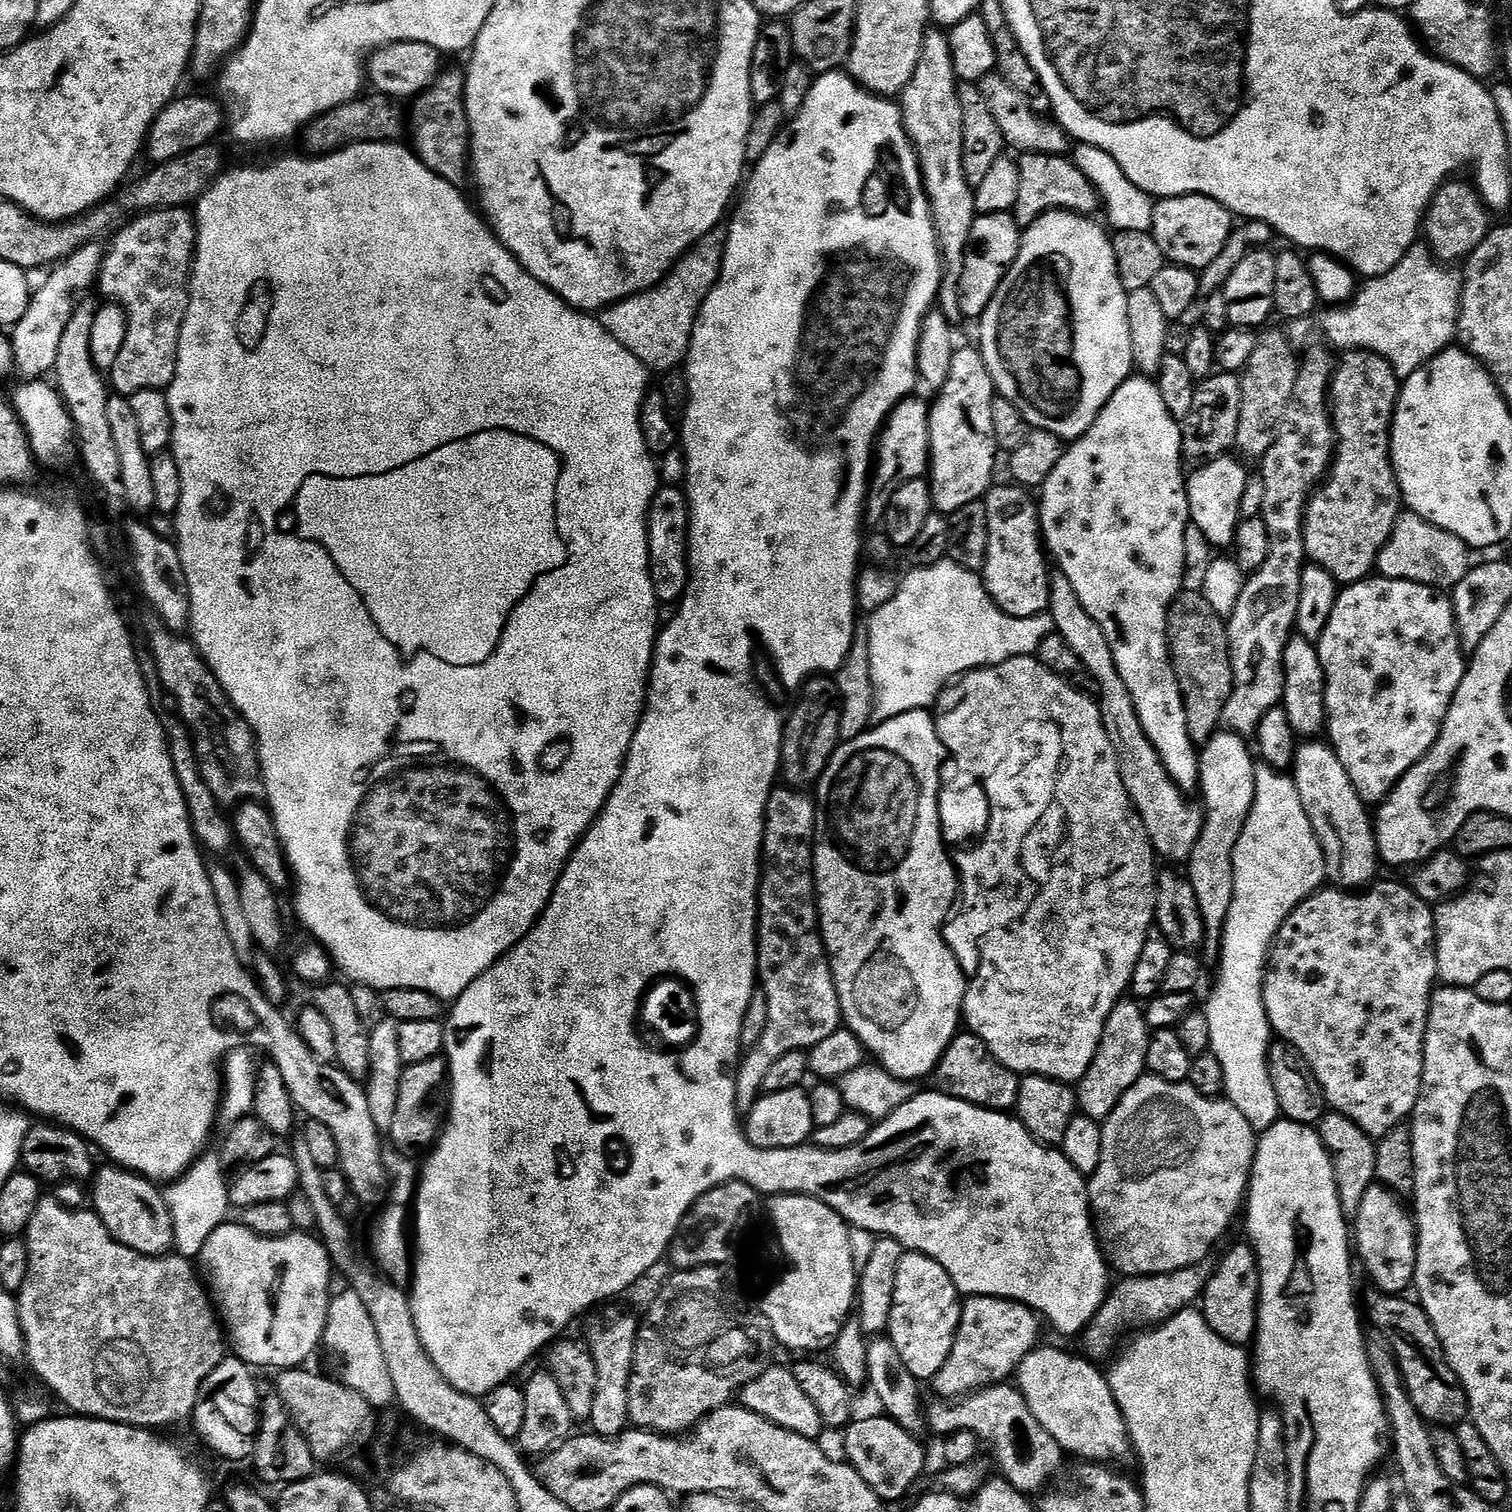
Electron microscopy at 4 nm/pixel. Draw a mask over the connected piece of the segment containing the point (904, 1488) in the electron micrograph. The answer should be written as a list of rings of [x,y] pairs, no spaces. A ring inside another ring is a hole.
[[[883,1414],[868,1416],[865,1420],[853,1419],[843,1429],[844,1452],[847,1463],[851,1464],[858,1474],[862,1474],[862,1482],[878,1494],[885,1502],[900,1500],[916,1484],[916,1479],[924,1472],[924,1448],[913,1433],[902,1430],[898,1422],[888,1419]]]

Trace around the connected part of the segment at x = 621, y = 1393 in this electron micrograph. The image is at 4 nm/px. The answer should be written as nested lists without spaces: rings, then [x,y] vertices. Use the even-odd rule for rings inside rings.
[[[616,1312],[613,1316],[604,1316],[588,1328],[586,1347],[594,1358],[598,1370],[598,1386],[594,1396],[594,1410],[590,1421],[591,1431],[598,1436],[613,1438],[625,1431],[630,1424],[630,1378],[636,1361],[636,1337],[638,1320],[628,1312]]]

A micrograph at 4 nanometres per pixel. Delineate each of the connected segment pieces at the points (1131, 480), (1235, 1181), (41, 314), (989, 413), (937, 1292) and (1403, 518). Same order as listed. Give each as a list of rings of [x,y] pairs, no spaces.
[[[1133,374],[1122,382],[1122,386],[1118,386],[1118,390],[1114,390],[1110,402],[1106,402],[1106,406],[1100,411],[1094,422],[1094,426],[1090,426],[1090,430],[1086,430],[1086,434],[1082,434],[1065,447],[1062,462],[1058,462],[1058,466],[1054,466],[1054,471],[1050,473],[1050,478],[1046,478],[1042,489],[1044,497],[1041,495],[1038,503],[1040,530],[1055,567],[1062,574],[1066,574],[1066,578],[1070,578],[1070,586],[1074,586],[1074,594],[1078,594],[1078,602],[1082,602],[1082,606],[1086,606],[1086,614],[1090,614],[1090,618],[1094,618],[1094,622],[1098,622],[1098,626],[1106,634],[1106,642],[1110,642],[1110,654],[1114,654],[1114,666],[1118,666],[1118,674],[1122,674],[1122,682],[1126,682],[1126,690],[1130,690],[1130,698],[1134,702],[1138,722],[1142,722],[1142,730],[1146,734],[1146,738],[1150,738],[1154,750],[1158,750],[1170,778],[1174,778],[1176,785],[1185,794],[1192,794],[1200,786],[1200,753],[1198,745],[1190,738],[1184,699],[1180,693],[1180,679],[1172,668],[1172,658],[1168,651],[1168,611],[1185,587],[1184,539],[1190,523],[1188,486],[1183,456],[1184,434],[1181,421],[1174,419],[1170,410],[1166,410],[1166,401],[1162,398],[1162,390],[1158,390],[1155,379],[1143,374]]]
[[[1151,1074],[1141,1076],[1139,1082],[1134,1086],[1130,1086],[1130,1090],[1126,1090],[1126,1094],[1122,1098],[1122,1102],[1118,1102],[1118,1106],[1114,1106],[1114,1110],[1109,1114],[1108,1119],[1102,1124],[1104,1133],[1102,1134],[1102,1162],[1098,1162],[1098,1170],[1094,1170],[1094,1174],[1087,1181],[1088,1185],[1088,1207],[1092,1213],[1092,1222],[1096,1229],[1096,1240],[1100,1244],[1100,1250],[1104,1253],[1105,1260],[1113,1269],[1116,1268],[1121,1273],[1121,1277],[1127,1278],[1130,1276],[1157,1276],[1158,1274],[1166,1274],[1174,1270],[1182,1270],[1186,1266],[1194,1266],[1200,1264],[1202,1261],[1209,1259],[1213,1254],[1212,1247],[1223,1238],[1228,1232],[1228,1227],[1236,1220],[1236,1215],[1241,1215],[1242,1209],[1246,1204],[1246,1197],[1248,1194],[1248,1179],[1252,1177],[1252,1163],[1256,1157],[1256,1142],[1258,1133],[1250,1126],[1250,1122],[1246,1122],[1246,1114],[1242,1114],[1242,1110],[1238,1110],[1238,1106],[1234,1106],[1227,1098],[1217,1098],[1214,1096],[1207,1096],[1206,1094],[1198,1094],[1198,1090],[1194,1090],[1194,1086],[1189,1084],[1175,1084],[1174,1082],[1166,1082],[1162,1078]]]
[[[93,242],[82,246],[70,254],[70,258],[61,260],[47,273],[44,285],[31,293],[26,314],[11,329],[12,349],[14,350],[15,371],[21,372],[25,381],[38,380],[48,375],[56,367],[58,346],[62,343],[62,334],[70,314],[76,309],[76,301],[88,287],[95,285],[100,278],[100,267],[104,261],[106,248],[103,243]]]
[[[957,347],[954,362],[950,362],[950,378],[939,390],[936,400],[930,404],[927,413],[930,430],[930,483],[932,485],[932,507],[937,512],[951,514],[962,510],[962,506],[970,506],[970,502],[983,500],[993,487],[992,475],[996,472],[996,456],[998,449],[994,438],[994,402],[997,398],[996,383],[992,380],[990,370],[982,358],[979,347]]]
[[[905,1251],[902,1263],[898,1266],[898,1278],[894,1281],[894,1306],[890,1310],[886,1335],[894,1342],[894,1346],[898,1346],[898,1354],[902,1354],[906,1370],[910,1370],[910,1374],[914,1374],[917,1380],[931,1381],[938,1370],[946,1366],[946,1358],[950,1358],[950,1350],[960,1325],[961,1307],[962,1293],[954,1286],[950,1274],[946,1274],[946,1270],[942,1270],[934,1258],[924,1256],[921,1252]]]
[[[1408,510],[1400,515],[1386,546],[1380,551],[1375,571],[1386,578],[1451,590],[1458,582],[1462,582],[1462,578],[1466,578],[1468,569],[1473,567],[1474,559],[1471,555],[1473,553],[1465,540],[1426,522]]]

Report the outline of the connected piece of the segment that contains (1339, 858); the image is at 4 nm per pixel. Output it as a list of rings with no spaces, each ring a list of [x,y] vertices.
[[[1304,742],[1297,747],[1296,756],[1290,767],[1291,775],[1296,781],[1296,789],[1302,798],[1302,806],[1310,818],[1310,826],[1320,840],[1324,851],[1324,871],[1329,885],[1339,886],[1345,890],[1363,890],[1377,879],[1376,864],[1376,829],[1373,817],[1370,815],[1369,805],[1354,790],[1354,782],[1350,782],[1350,774],[1342,762],[1338,762],[1338,754],[1333,750],[1331,743]]]

